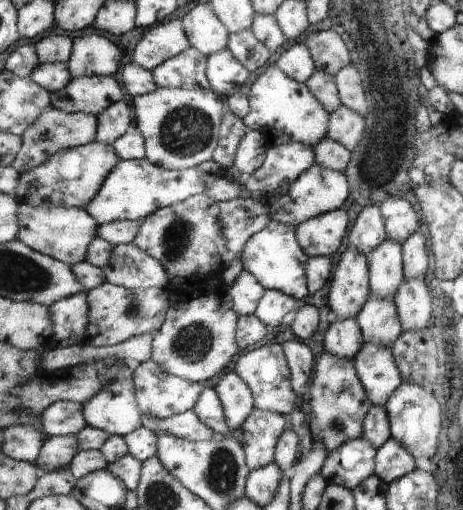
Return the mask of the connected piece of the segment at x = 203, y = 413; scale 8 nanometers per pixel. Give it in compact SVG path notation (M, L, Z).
M203 387L193 411L215 434L233 434L233 431L228 430L228 426L226 426L221 399L218 398L216 391L212 387Z

